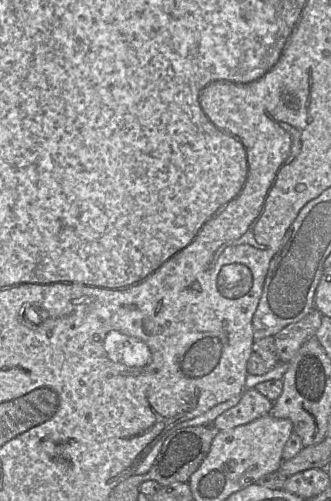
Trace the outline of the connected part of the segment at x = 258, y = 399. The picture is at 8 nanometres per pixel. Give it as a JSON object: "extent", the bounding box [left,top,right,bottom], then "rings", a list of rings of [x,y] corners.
{"extent":[214,389,273,430],"rings":[[[246,389],[237,405],[220,414],[214,423],[222,430],[248,424],[267,414],[271,415],[273,402],[255,389]]]}

